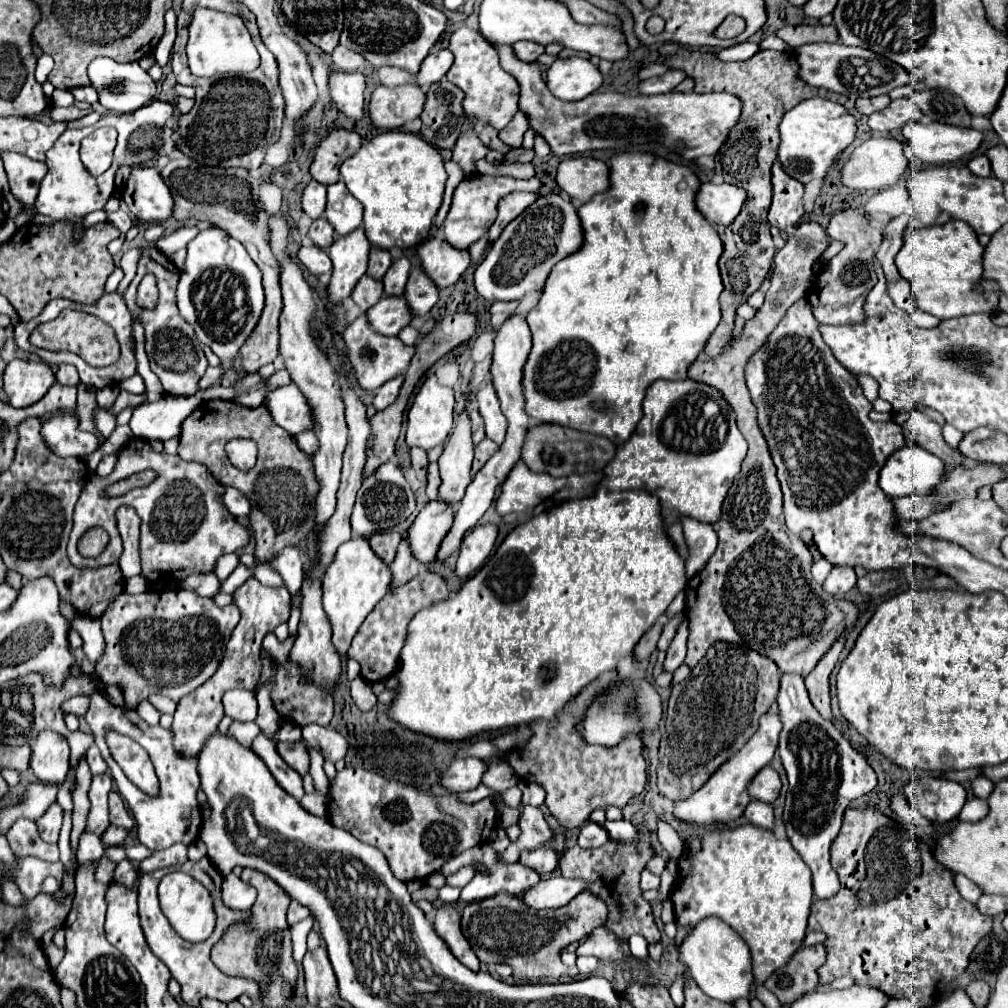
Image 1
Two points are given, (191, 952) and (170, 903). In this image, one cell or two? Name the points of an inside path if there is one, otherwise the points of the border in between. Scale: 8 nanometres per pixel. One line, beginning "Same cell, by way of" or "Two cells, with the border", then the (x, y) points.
Two cells, with the border (167, 871), (158, 886), (158, 899), (163, 915), (168, 919), (177, 935), (180, 935), (187, 941), (200, 943), (208, 939), (214, 931)

